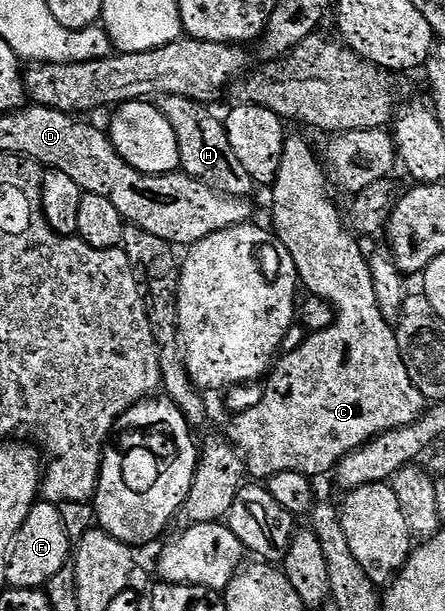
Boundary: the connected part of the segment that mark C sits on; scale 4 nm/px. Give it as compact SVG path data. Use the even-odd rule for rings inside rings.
M288 135L281 170L269 188L271 220L275 223L273 232L278 243L283 244L293 258L298 283L302 287L304 284L310 295L329 301L335 309L335 321L325 330L310 333L299 349L286 353L272 367L262 385L263 397L257 406L230 417L231 425L225 429L225 435L243 455L248 473L259 482L266 482L273 474L282 472L296 472L312 478L326 472L334 473L353 450L362 448L382 432L409 426L425 411L425 398L417 386L413 386L409 370L405 370L392 321L383 315L377 302L368 253L363 253L362 246L347 233L348 225L343 225L344 213L342 216L331 201L327 184L328 173L320 157L319 160L315 157L310 142L303 136Z

